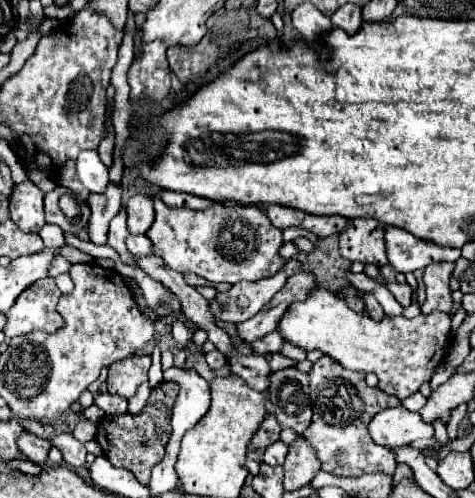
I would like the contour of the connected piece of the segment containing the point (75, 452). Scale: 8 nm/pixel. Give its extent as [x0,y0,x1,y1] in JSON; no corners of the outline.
[48,434,86,470]

